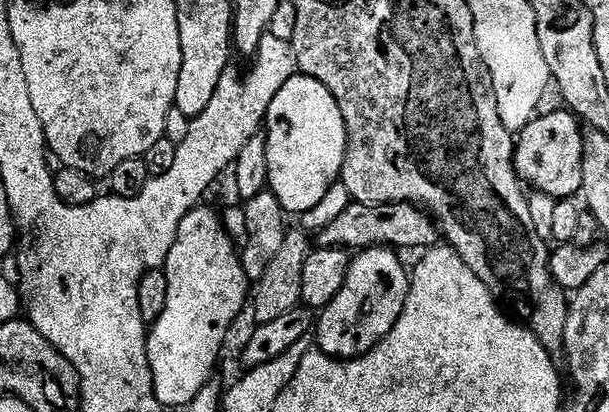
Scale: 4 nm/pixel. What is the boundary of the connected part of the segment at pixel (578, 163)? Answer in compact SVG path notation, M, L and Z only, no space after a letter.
M565 107L544 113L534 116L524 131L516 134L513 167L530 190L556 199L576 198L583 187L582 122Z

